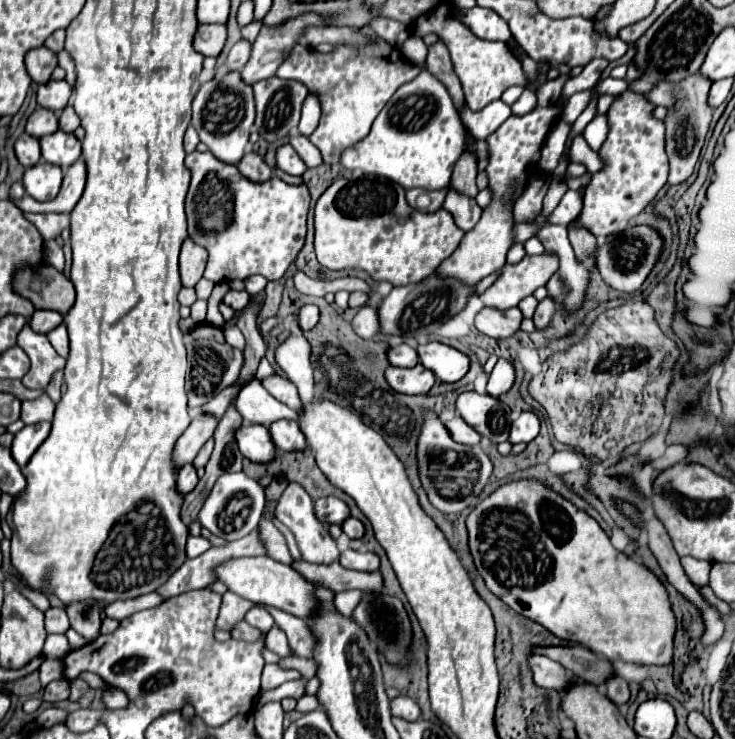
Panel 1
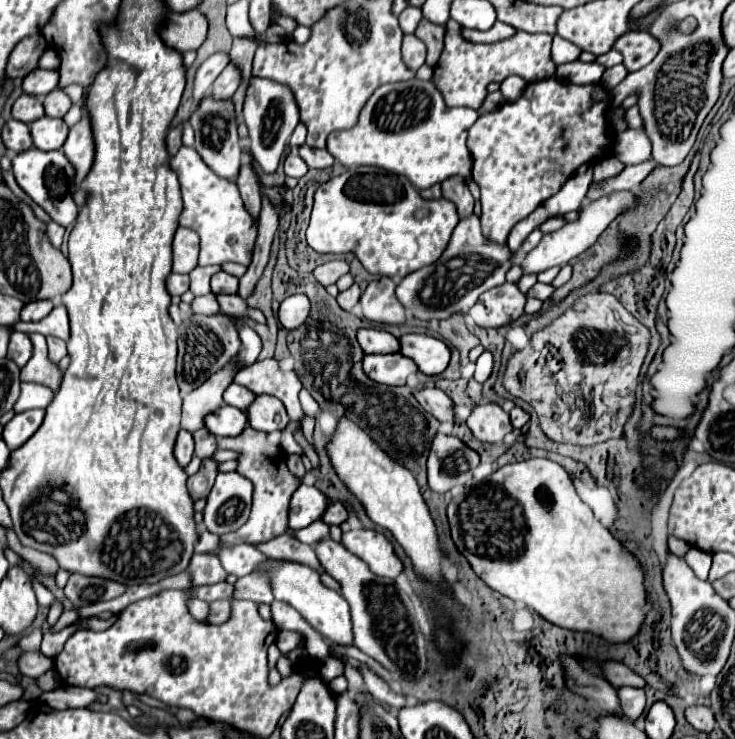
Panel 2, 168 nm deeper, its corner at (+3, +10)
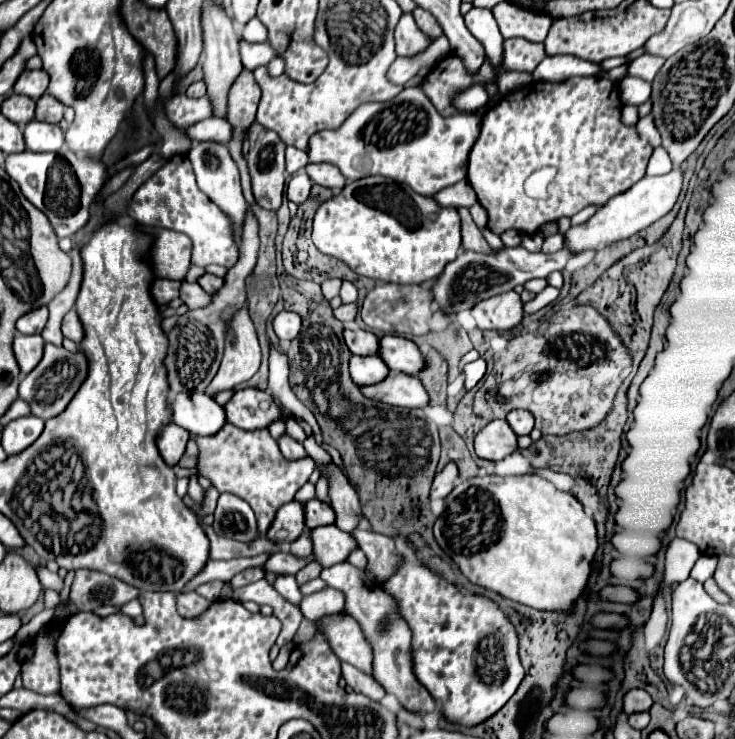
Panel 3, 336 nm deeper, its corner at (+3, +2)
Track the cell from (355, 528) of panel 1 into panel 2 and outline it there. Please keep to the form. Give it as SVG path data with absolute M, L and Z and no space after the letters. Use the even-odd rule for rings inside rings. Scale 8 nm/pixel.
M341 502L329 504L329 508L323 514L323 522L327 524L343 524L349 518L349 510Z

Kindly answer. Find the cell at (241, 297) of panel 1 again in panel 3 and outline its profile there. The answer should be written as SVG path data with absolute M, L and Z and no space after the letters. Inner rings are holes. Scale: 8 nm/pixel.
M203 274L199 280L199 286L205 290L205 292L209 292L209 294L213 294L213 292L217 292L219 288L221 288L221 284L223 284L223 278L219 278L219 276L213 276L213 274Z

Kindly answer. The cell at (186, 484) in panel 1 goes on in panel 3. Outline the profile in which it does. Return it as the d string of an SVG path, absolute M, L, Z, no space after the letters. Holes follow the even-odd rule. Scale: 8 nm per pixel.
M165 424L161 428L161 432L157 434L157 448L161 458L169 464L175 466L177 460L183 456L185 452L185 444L189 440L189 432L185 432L185 428L177 428L177 424Z

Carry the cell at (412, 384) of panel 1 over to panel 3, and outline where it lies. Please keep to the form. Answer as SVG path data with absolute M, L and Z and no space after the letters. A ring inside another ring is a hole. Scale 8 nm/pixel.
M351 356L349 374L355 384L375 384L377 380L383 380L389 370L377 360L377 356Z

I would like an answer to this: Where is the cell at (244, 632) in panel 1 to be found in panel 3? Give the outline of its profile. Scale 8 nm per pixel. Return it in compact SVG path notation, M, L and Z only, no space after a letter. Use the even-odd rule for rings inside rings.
M179 592L177 598L175 598L175 604L177 604L177 612L181 616L197 616L201 614L205 608L209 608L209 600L205 600L203 596L197 596L197 592Z

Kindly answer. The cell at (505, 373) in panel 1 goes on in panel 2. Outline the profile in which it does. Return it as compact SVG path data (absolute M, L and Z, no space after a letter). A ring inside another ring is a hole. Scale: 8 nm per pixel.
M483 352L475 364L477 364L475 380L483 384L491 376L491 372L493 372L493 354L491 352Z

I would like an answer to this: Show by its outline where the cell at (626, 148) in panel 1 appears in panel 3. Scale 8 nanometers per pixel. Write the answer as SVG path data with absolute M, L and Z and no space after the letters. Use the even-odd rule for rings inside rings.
M553 234L553 236L547 236L547 238L545 238L541 252L553 254L553 252L557 252L561 246L563 246L563 236L561 236L561 234Z

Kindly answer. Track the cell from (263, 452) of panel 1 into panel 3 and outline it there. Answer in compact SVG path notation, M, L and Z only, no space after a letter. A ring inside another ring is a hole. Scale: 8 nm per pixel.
M205 392L177 394L171 402L171 420L191 434L211 436L225 424L225 412Z

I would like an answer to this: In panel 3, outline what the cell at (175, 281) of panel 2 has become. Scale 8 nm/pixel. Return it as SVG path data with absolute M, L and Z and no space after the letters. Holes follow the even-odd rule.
M157 278L151 284L151 296L159 306L169 304L179 296L179 282L177 280L167 280L167 278Z

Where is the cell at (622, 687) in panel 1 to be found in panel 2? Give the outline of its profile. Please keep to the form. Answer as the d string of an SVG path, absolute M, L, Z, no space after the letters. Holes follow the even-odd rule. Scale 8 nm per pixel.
M621 686L621 688L617 688L617 696L619 696L619 710L625 718L637 720L643 714L645 692L641 688Z

